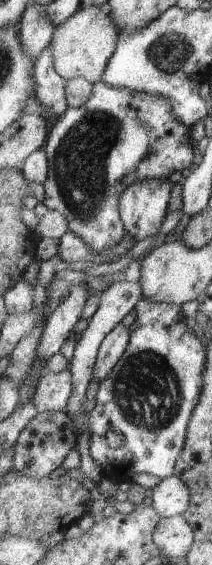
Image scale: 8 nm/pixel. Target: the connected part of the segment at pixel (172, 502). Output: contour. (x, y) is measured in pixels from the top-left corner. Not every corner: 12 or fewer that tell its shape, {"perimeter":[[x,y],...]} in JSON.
{"perimeter":[[173,475],[153,489],[152,505],[162,518],[189,508],[188,484]]}

